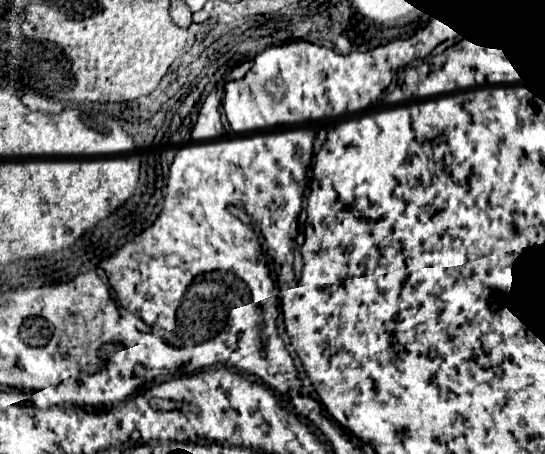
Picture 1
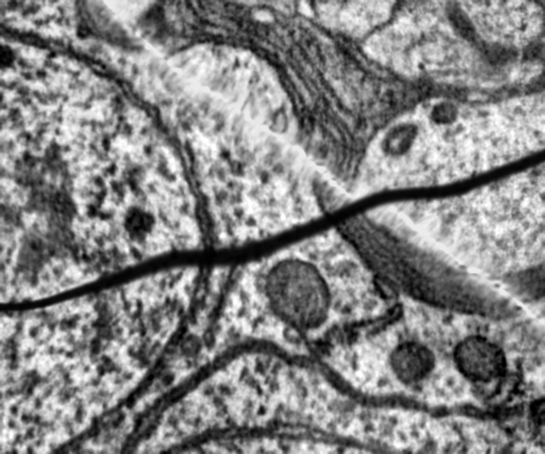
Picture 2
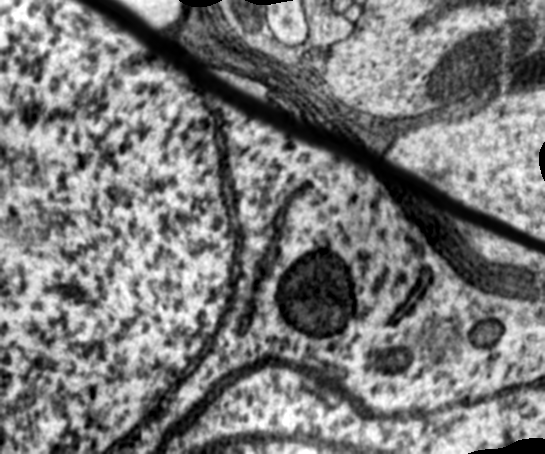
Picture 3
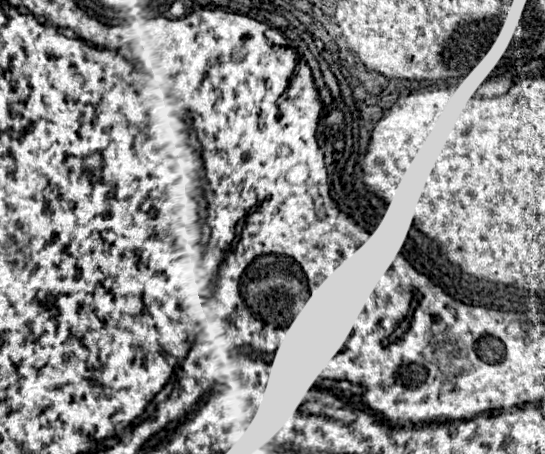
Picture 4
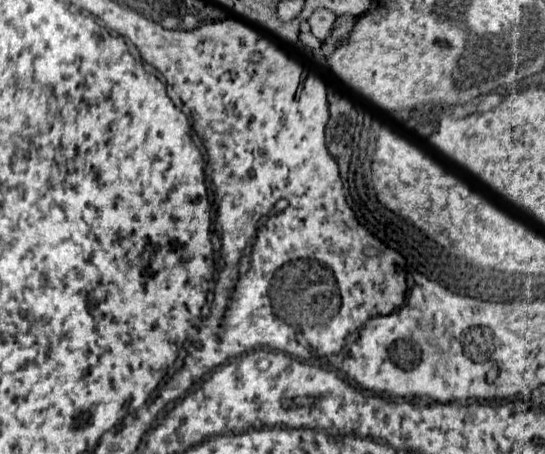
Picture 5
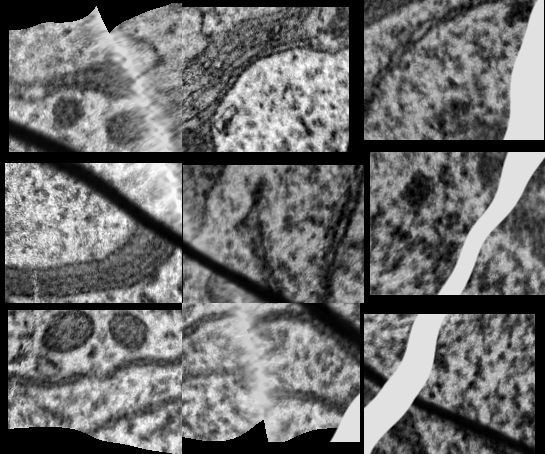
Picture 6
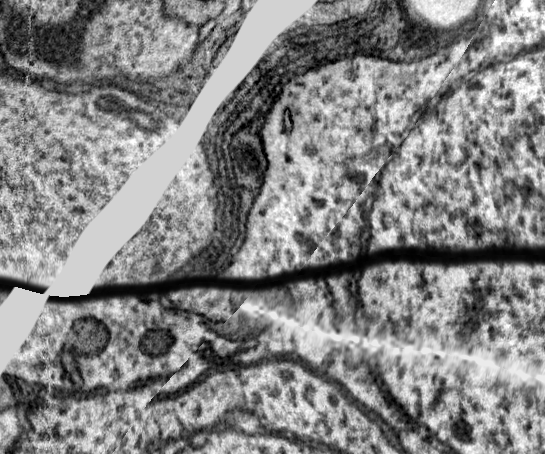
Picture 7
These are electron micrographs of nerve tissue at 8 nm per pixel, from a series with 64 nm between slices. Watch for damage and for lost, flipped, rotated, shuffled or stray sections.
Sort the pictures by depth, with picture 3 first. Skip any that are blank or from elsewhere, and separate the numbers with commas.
3, 4, 1, 5, 7, 2, 6

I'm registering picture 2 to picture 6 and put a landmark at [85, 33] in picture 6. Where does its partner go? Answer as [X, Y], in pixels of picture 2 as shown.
[429, 42]

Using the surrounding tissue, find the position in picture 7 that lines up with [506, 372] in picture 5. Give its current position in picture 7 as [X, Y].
[64, 363]

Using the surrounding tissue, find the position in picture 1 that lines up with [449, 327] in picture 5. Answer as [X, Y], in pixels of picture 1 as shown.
[65, 322]

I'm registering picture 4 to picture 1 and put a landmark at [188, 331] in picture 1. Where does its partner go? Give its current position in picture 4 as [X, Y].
[275, 306]

